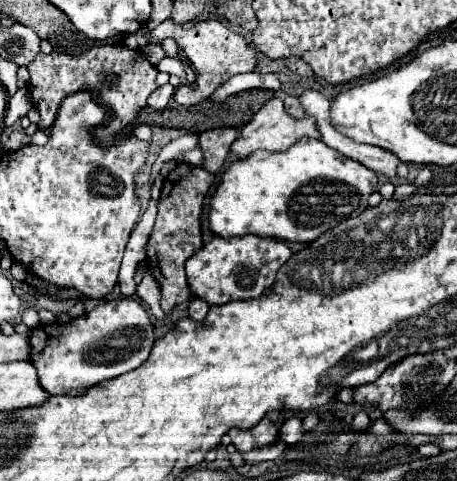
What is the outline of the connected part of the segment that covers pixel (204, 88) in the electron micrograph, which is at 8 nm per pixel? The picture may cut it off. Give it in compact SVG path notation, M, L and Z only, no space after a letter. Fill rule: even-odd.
M166 19L158 27L150 29L150 33L148 33L150 41L162 41L166 37L172 37L178 43L180 51L186 55L188 63L196 71L196 81L194 83L180 85L174 91L174 99L180 105L196 105L196 103L208 99L214 93L214 89L220 87L222 83L226 83L232 75L254 71L256 61L258 61L256 59L256 49L242 35L230 31L228 27L224 27L216 19L198 21L192 27L182 27L182 25L176 25L172 19Z

